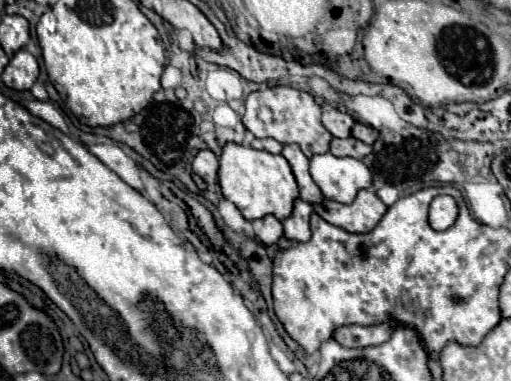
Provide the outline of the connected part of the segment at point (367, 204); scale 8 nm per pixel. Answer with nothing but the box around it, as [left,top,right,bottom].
[314,189,386,233]

